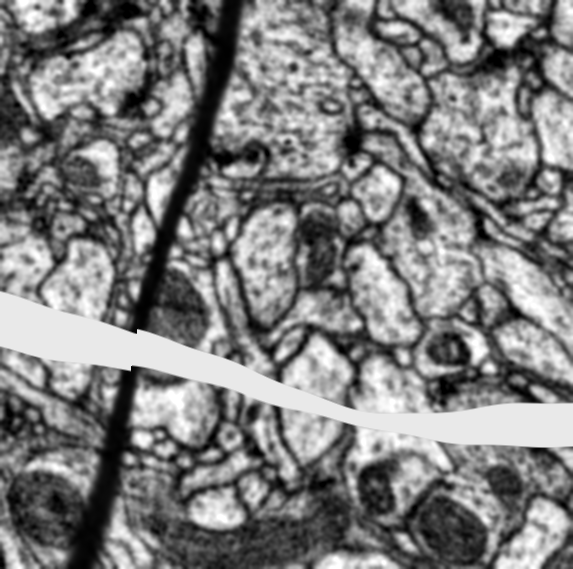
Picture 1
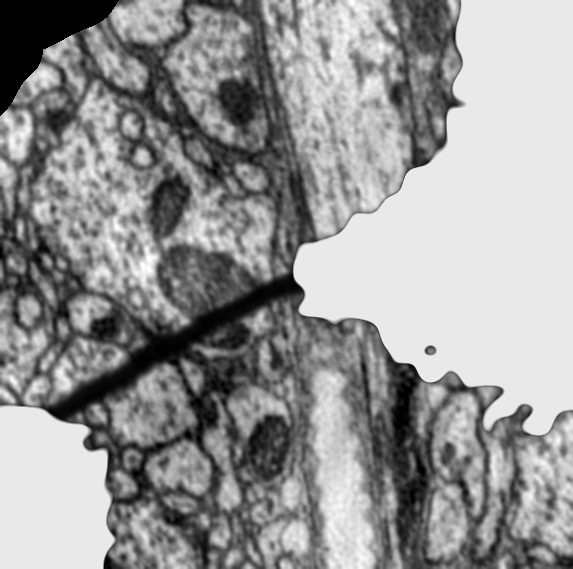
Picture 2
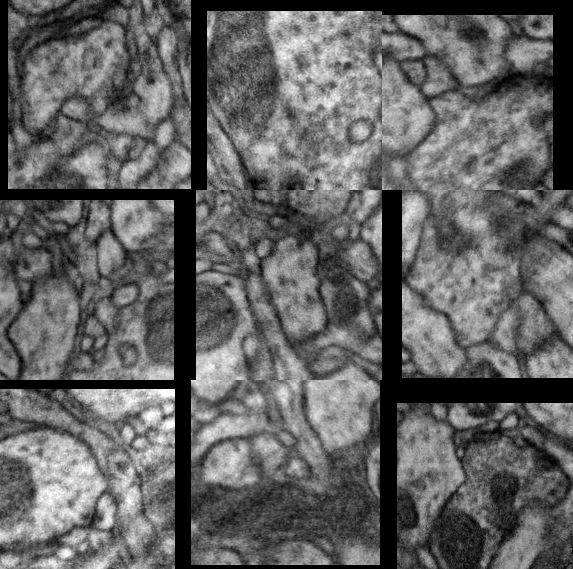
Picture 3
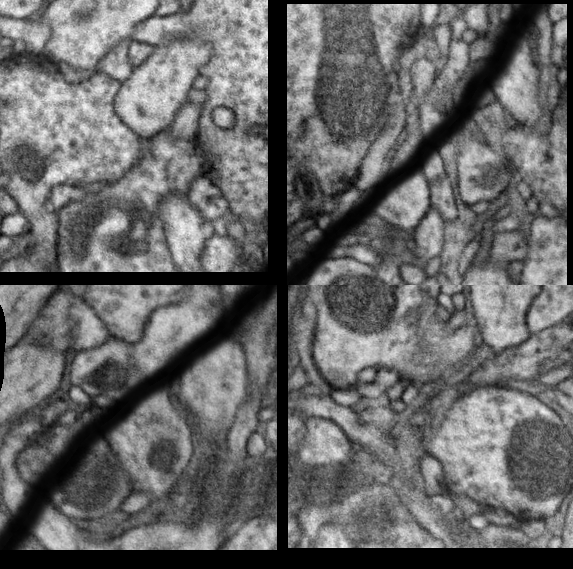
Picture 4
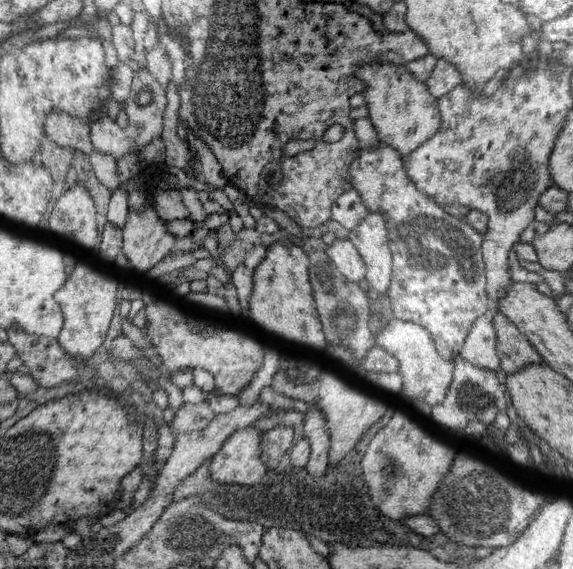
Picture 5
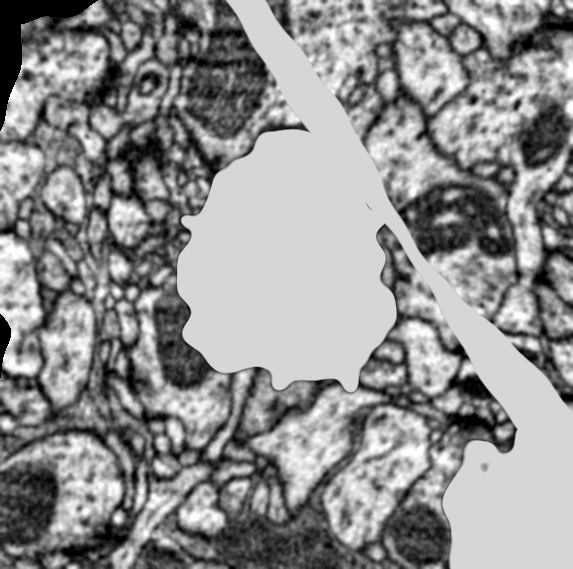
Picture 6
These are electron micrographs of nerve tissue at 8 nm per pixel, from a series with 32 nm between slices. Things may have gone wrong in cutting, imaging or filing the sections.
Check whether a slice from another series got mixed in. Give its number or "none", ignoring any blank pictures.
2

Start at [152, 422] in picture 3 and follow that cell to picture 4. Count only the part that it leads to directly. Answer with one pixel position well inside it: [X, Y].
[385, 378]

